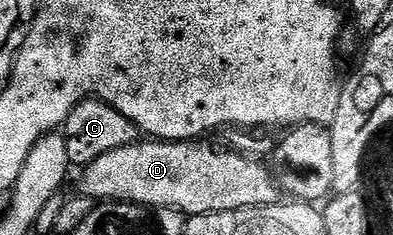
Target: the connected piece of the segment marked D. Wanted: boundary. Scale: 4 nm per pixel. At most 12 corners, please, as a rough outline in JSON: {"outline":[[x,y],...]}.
{"outline":[[141,139],[83,166],[79,192],[188,217],[274,205],[260,161]]}

